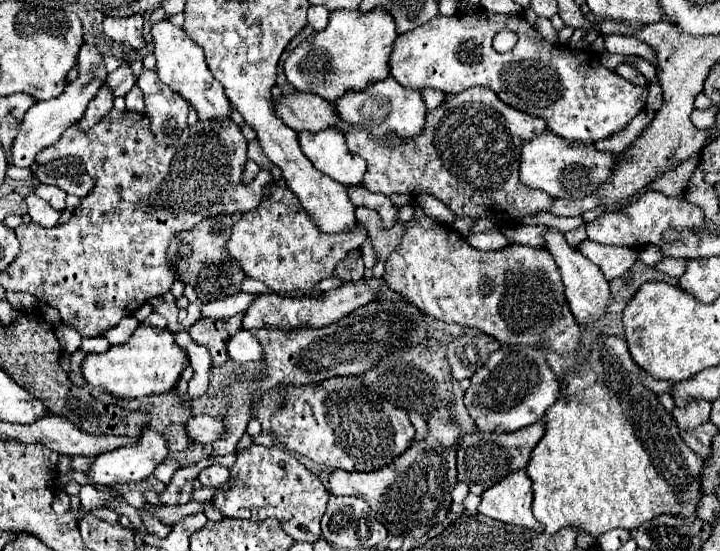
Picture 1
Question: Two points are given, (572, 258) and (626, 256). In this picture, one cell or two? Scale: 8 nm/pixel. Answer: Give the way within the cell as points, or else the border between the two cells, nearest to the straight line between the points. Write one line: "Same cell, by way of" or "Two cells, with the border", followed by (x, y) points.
Two cells, with the border (577, 248), (586, 259), (597, 265), (597, 268), (600, 268), (603, 276), (609, 282)

